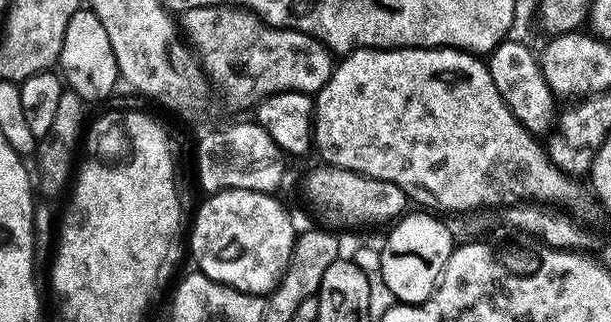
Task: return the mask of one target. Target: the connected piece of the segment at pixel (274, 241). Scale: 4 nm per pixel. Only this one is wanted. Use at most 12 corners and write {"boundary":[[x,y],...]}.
{"boundary":[[221,190],[189,226],[198,273],[270,294],[297,233],[278,197]]}

